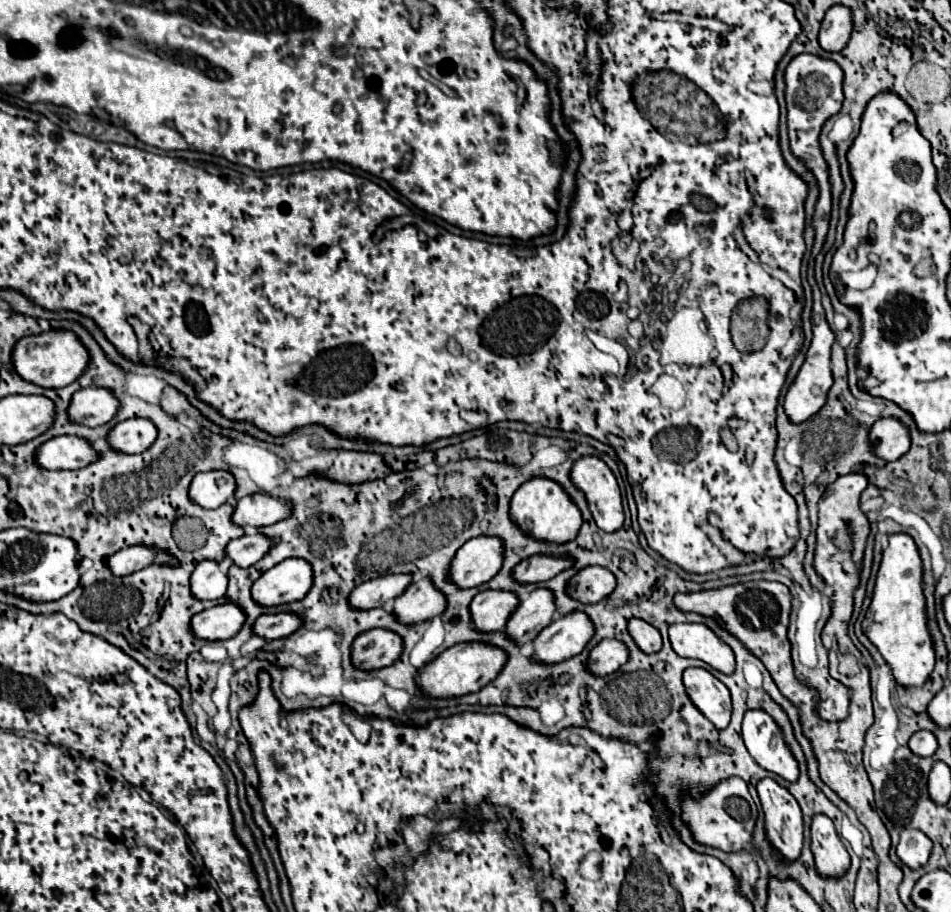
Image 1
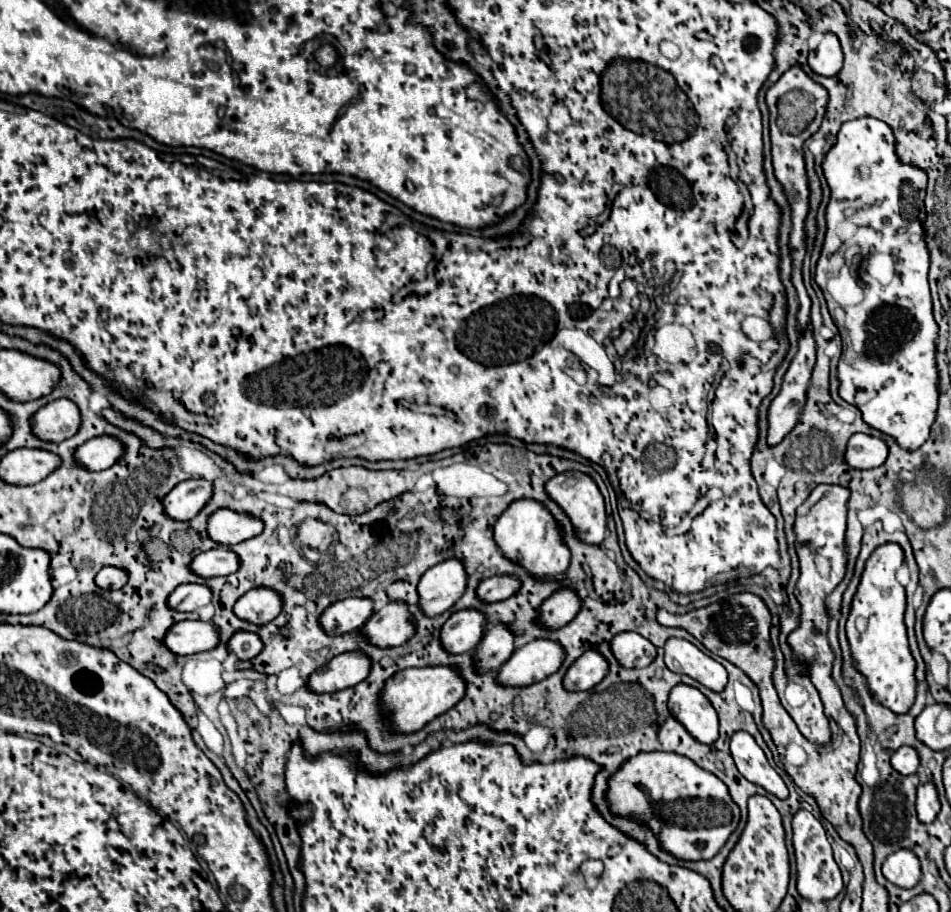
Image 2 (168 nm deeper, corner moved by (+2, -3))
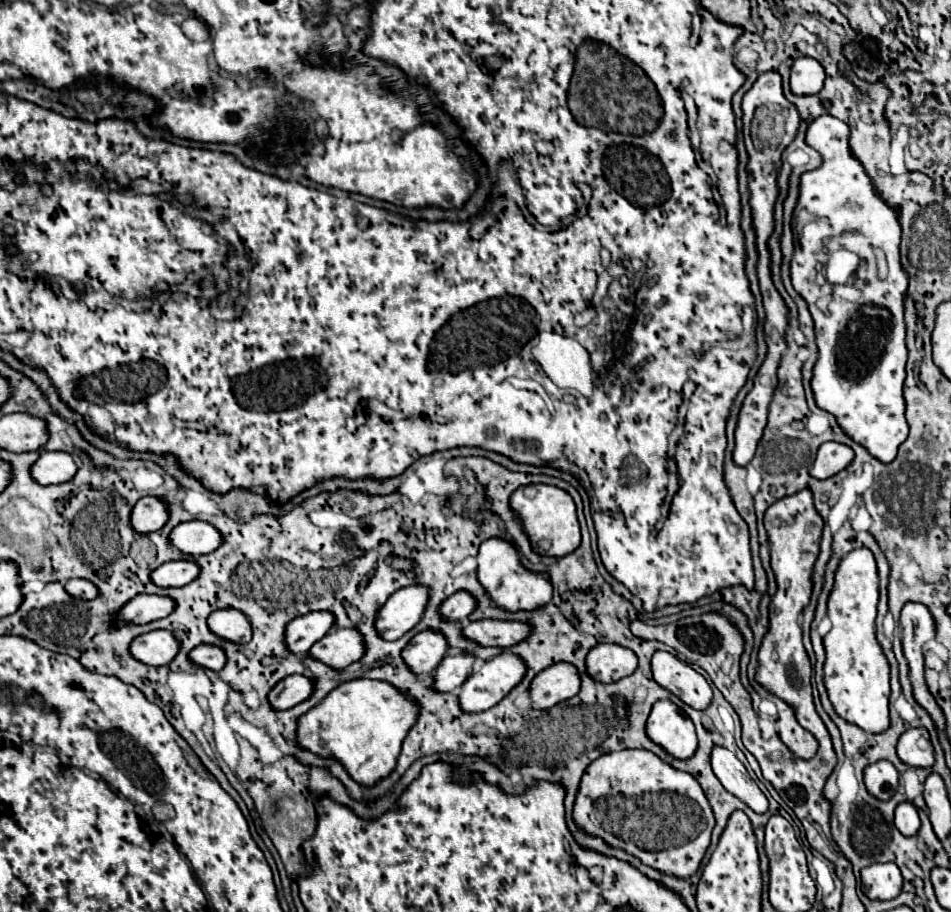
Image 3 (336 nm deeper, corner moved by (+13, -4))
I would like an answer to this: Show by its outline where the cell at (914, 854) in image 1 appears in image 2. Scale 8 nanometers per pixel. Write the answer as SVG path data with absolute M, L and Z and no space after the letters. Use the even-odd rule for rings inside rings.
M898 849L884 861L882 873L898 887L914 887L922 877L920 859L916 857L916 853L912 853L912 849Z

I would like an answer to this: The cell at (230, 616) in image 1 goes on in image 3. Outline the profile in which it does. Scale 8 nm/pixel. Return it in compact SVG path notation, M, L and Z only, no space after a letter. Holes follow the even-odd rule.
M153 630L141 634L129 646L133 658L137 658L147 666L167 666L175 658L177 650L179 650L179 642L167 630Z

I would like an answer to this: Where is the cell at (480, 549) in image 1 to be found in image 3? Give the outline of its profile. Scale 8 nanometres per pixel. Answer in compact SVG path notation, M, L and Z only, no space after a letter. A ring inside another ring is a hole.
M405 586L389 596L375 616L375 630L385 640L397 640L409 632L423 616L429 590L425 586Z

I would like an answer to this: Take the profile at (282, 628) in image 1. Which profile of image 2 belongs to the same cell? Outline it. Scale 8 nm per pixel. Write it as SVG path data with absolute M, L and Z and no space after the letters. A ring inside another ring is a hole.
M240 631L240 633L234 633L234 637L228 643L228 649L238 659L252 659L252 657L256 657L264 649L264 643L262 643L262 639L256 633Z

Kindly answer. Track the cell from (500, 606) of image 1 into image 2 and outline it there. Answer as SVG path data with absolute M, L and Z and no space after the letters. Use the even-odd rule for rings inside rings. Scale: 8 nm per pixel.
M462 609L452 613L452 617L442 627L442 645L450 653L474 651L484 637L486 615L478 609Z

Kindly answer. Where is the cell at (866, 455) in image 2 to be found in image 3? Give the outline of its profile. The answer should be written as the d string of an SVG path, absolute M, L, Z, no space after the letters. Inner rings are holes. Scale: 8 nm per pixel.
M823 442L817 450L815 462L809 470L809 476L817 480L825 480L845 470L853 460L853 450L839 442Z

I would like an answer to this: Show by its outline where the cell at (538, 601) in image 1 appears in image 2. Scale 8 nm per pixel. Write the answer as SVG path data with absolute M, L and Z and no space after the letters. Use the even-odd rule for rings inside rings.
M496 623L482 639L480 649L476 651L478 671L496 671L508 657L514 653L516 635L508 625Z

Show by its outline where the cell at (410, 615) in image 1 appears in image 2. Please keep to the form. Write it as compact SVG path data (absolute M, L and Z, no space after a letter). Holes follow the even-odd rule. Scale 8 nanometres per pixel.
M390 601L382 607L378 607L372 617L368 619L366 627L364 627L364 635L378 647L396 647L406 643L408 639L412 639L412 635L416 633L416 623L412 619L412 613L408 609L408 605L400 605L400 601Z

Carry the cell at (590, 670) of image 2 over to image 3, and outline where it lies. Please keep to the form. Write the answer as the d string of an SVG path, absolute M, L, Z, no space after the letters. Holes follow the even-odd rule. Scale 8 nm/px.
M559 662L537 674L529 686L529 700L535 710L547 710L579 692L579 676L575 666Z

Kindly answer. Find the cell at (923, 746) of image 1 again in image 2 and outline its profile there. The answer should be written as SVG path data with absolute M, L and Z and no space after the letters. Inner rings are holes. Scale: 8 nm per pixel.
M906 745L906 747L900 747L900 749L892 755L890 763L892 763L892 767L894 767L896 771L900 771L902 775L912 775L912 773L916 773L918 767L920 767L920 755L916 753L916 749L912 749L912 747Z

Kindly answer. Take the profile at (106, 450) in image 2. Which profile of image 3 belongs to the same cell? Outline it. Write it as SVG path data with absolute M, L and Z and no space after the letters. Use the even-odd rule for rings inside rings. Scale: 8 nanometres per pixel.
M41 452L37 462L29 468L31 478L41 486L69 482L77 472L75 460L65 452Z

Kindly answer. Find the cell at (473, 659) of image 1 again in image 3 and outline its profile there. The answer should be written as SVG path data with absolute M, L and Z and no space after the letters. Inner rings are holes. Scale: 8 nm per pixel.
M369 678L343 682L297 720L297 746L341 762L355 782L371 788L395 770L401 742L417 714L417 704L387 682Z

